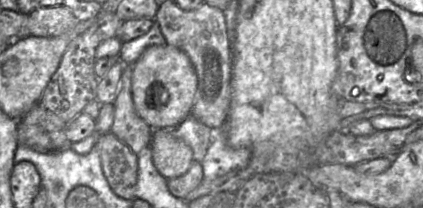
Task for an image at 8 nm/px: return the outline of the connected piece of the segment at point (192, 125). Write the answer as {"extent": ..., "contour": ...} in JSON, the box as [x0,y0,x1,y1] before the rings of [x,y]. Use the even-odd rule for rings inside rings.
{"extent":[174,115,214,162],"contour":[[[191,115],[174,128],[174,134],[191,147],[194,161],[198,162],[201,162],[206,155],[213,132],[214,129],[202,124]]]}

